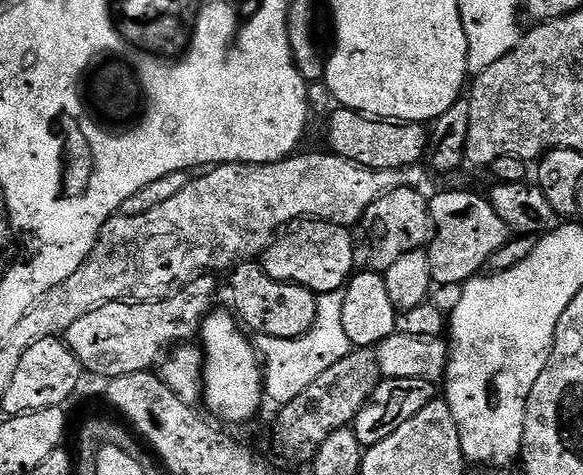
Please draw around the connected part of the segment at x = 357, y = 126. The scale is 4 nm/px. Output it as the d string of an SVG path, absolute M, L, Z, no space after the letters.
M342 106L334 109L336 112L327 120L327 140L331 143L330 151L336 156L345 158L349 162L359 164L363 168L372 168L373 170L393 170L398 168L416 167L424 159L429 132L423 124L408 124L406 122L392 122L381 120L363 115L361 112L355 112L351 108Z

